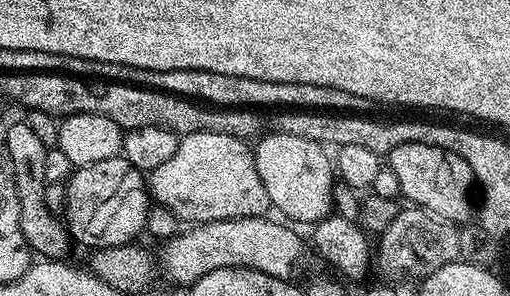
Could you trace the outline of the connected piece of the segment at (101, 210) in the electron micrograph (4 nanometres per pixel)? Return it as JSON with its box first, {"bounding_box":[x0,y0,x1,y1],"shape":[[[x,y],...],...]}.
{"bounding_box":[63,156,151,250],"shape":[[[123,156],[103,159],[103,163],[91,163],[74,168],[70,173],[65,186],[66,207],[63,220],[69,230],[70,238],[81,245],[89,245],[90,250],[106,249],[107,247],[119,247],[128,245],[138,240],[137,236],[145,233],[147,223],[147,211],[151,204],[149,186],[146,174],[140,169],[131,167]]]}

